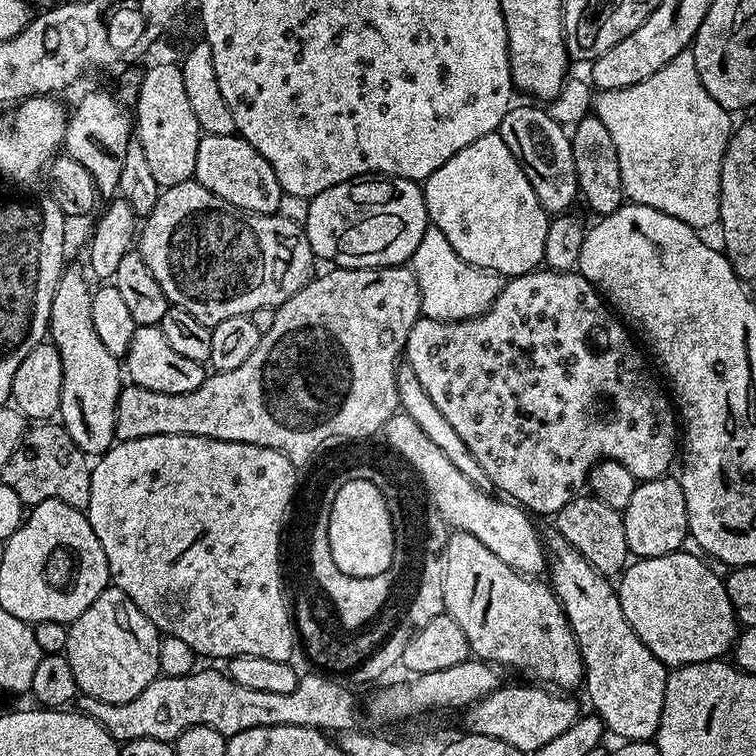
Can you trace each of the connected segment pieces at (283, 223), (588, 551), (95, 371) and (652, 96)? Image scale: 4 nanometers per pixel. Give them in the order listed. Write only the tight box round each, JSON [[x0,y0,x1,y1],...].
[[138,178,314,326],[554,494,630,577],[48,266,122,458],[594,50,734,230]]

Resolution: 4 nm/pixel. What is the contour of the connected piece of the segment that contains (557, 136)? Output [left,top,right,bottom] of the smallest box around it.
[498,103,578,214]

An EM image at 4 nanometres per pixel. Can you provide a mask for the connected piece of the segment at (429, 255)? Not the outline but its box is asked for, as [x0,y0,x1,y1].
[422,226,505,320]

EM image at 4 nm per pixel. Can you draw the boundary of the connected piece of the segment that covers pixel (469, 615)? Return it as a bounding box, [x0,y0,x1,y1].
[442,531,584,690]

